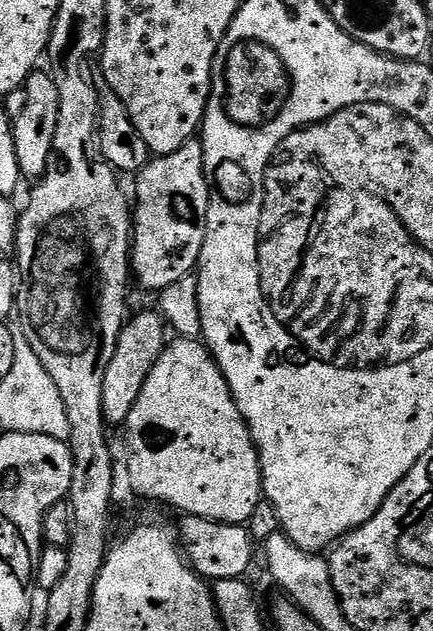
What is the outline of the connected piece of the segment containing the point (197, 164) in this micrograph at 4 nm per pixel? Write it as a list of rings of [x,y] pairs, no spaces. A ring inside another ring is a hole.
[[[192,140],[177,148],[177,152],[152,157],[151,161],[139,171],[134,182],[133,245],[129,266],[134,277],[135,274],[139,277],[139,282],[145,289],[158,292],[169,288],[169,284],[177,284],[181,276],[192,273],[199,265],[209,208],[207,177],[203,171],[202,141]]]

